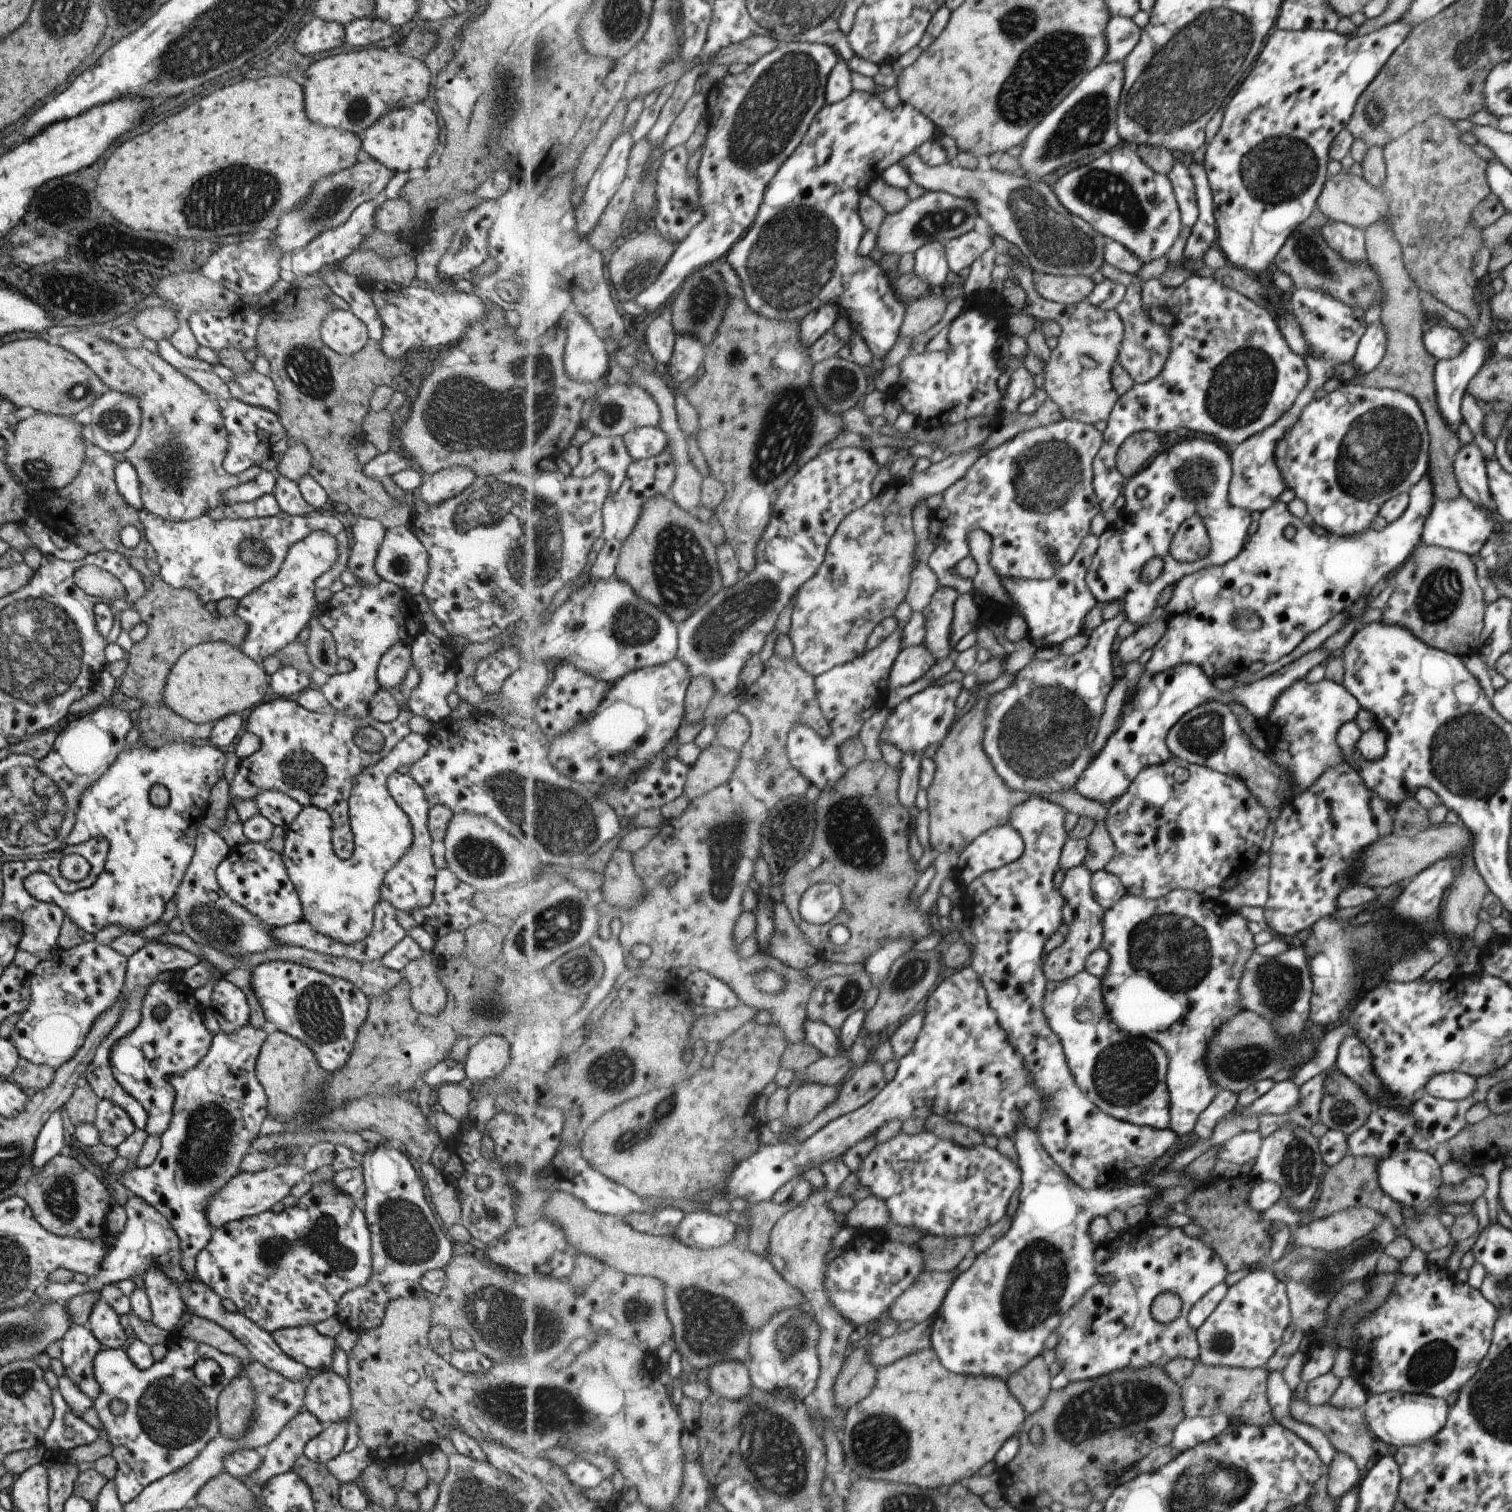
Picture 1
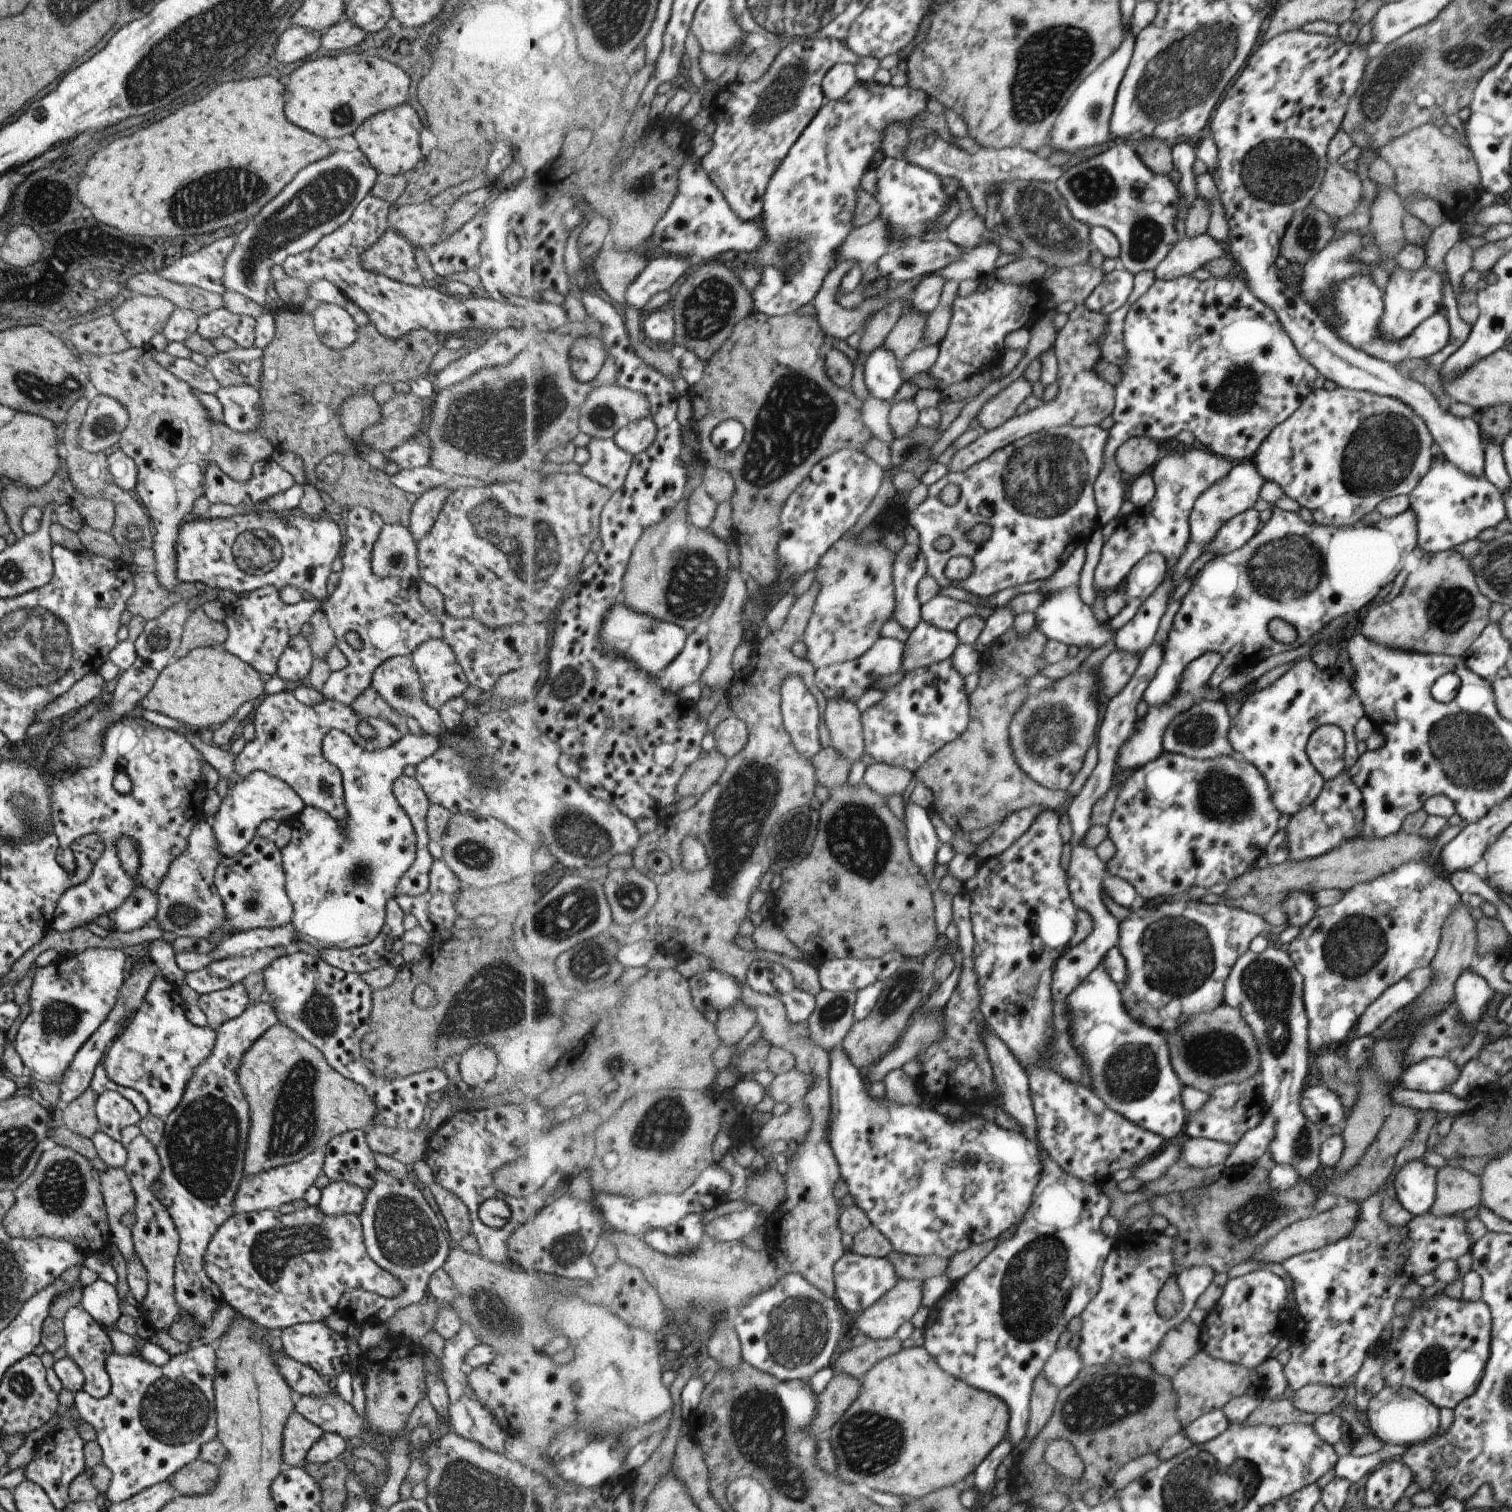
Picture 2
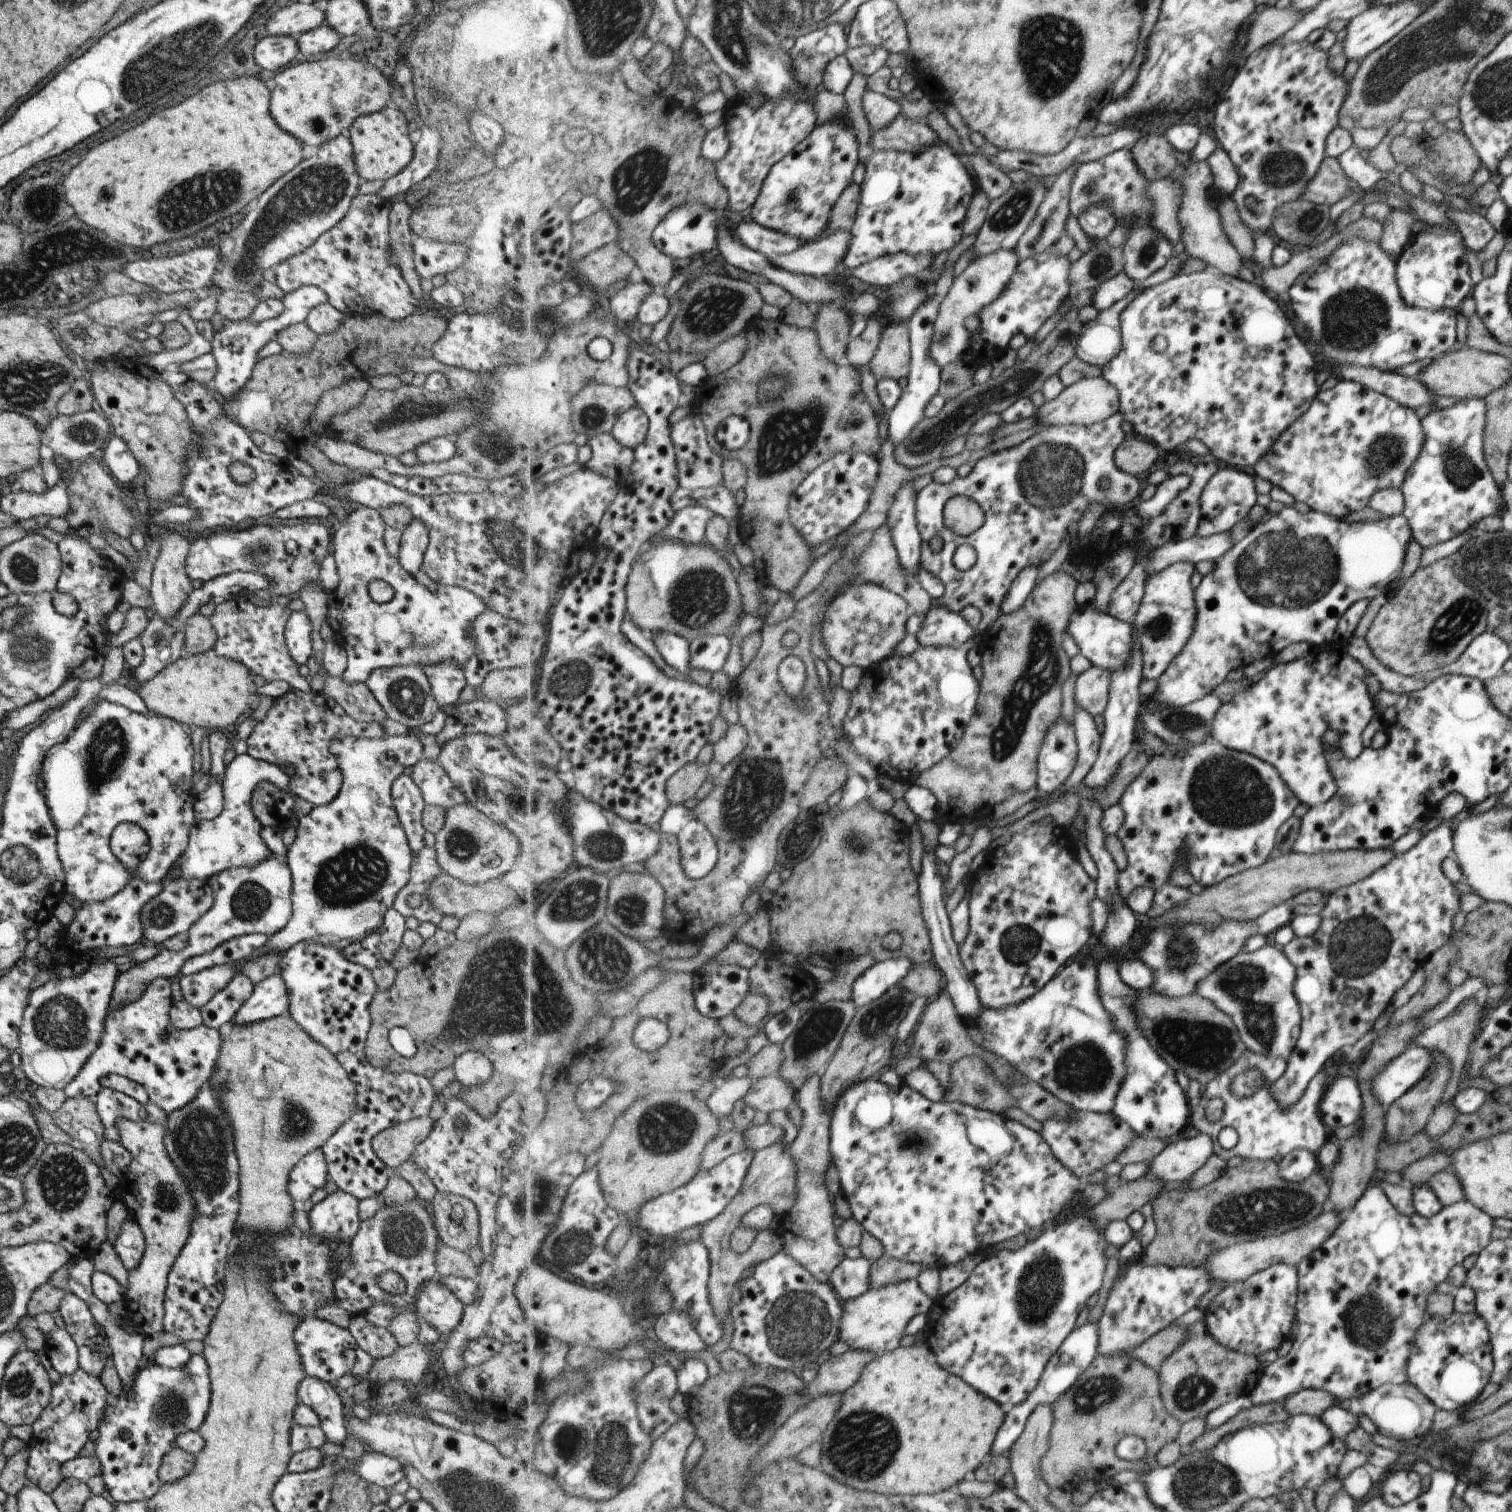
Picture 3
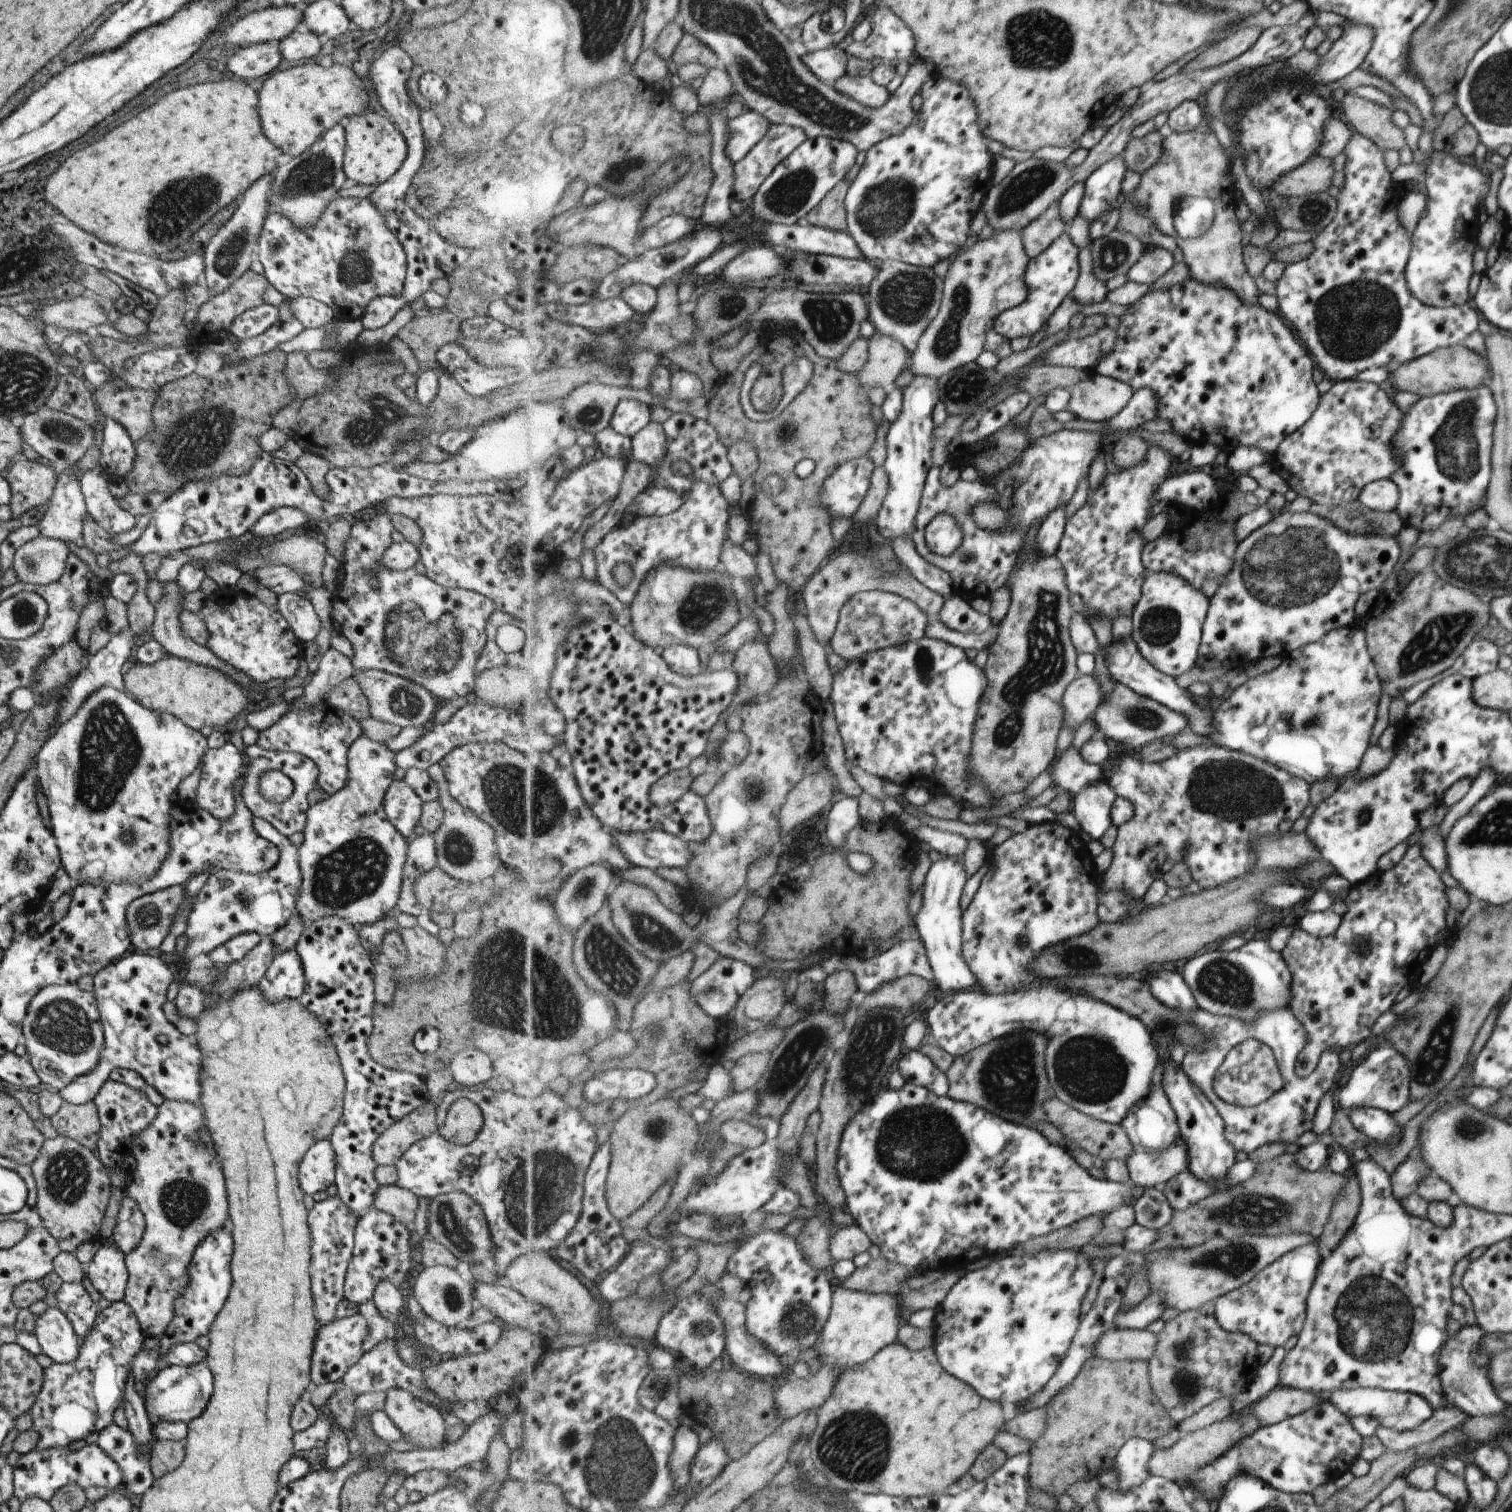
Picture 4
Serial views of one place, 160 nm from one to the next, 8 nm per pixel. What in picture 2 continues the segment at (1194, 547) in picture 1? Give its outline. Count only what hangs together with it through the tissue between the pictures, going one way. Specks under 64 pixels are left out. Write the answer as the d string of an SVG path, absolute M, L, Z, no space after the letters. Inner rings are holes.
M1252 460L1234 462L1229 472L1219 481L1213 483L1204 493L1201 493L1191 510L1189 517L1189 546L1185 554L1182 554L1178 565L1174 568L1172 579L1176 587L1184 580L1185 572L1193 560L1204 552L1204 546L1208 545L1218 531L1218 528L1232 516L1251 509L1258 499L1258 492L1265 482L1257 472Z

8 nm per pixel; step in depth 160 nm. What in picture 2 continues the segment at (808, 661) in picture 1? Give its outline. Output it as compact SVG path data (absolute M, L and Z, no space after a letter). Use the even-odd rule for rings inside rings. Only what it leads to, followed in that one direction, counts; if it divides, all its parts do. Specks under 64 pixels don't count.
M1083 303L1076 304L1075 308L1067 313L1067 321L1056 334L1051 347L1057 358L1057 393L1054 399L1027 414L1016 414L999 428L985 430L972 443L951 455L946 465L947 470L951 473L965 472L978 462L989 458L996 450L1042 430L1069 425L1093 426L1098 425L1103 418L1112 416L1116 408L1116 388L1095 372L1096 364L1103 359L1100 341L1109 332L1108 315L1089 310ZM861 533L852 536L843 536L839 541L836 542L835 545L832 546L831 549L828 550L827 553L823 555L823 558L820 560L820 564L816 569L816 576L813 583L817 582L821 584L821 588L819 594L816 598L816 604L814 606L812 617L810 618L808 628L805 631L804 637L802 641L806 646L806 655L805 659L811 661L813 666L818 671L819 669L823 669L826 666L844 663L847 661L855 661L859 657L863 657L865 652L875 644L875 642L879 641L881 637L883 637L883 628L887 622L891 621L894 616L896 610L896 583L894 582L894 564L897 560L897 551L892 551L884 542L883 539L881 541L875 541L873 546L869 543L864 543L860 537Z

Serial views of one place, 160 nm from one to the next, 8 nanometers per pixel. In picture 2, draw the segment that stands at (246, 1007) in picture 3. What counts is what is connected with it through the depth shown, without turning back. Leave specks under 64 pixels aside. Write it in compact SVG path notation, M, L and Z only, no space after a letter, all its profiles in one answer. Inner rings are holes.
M265 998L250 1004L234 1019L225 1021L217 1030L208 1057L193 1069L177 1106L165 1117L161 1140L156 1150L160 1176L152 1184L152 1192L172 1218L178 1234L178 1251L174 1262L174 1297L178 1304L178 1316L191 1319L198 1326L205 1326L218 1311L222 1300L216 1284L207 1278L203 1270L203 1257L210 1237L234 1212L233 1195L243 1176L244 1152L250 1129L249 1109L238 1083L236 1072L243 1053L270 1026L277 1023L271 1003Z

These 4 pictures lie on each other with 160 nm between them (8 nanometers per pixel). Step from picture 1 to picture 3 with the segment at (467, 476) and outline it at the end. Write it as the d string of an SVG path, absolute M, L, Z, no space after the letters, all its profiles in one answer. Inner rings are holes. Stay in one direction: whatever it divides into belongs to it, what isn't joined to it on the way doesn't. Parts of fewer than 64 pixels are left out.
M415 517L405 525L400 532L400 543L397 560L399 564L410 574L414 575L420 570L420 564L425 547L428 543L426 526Z

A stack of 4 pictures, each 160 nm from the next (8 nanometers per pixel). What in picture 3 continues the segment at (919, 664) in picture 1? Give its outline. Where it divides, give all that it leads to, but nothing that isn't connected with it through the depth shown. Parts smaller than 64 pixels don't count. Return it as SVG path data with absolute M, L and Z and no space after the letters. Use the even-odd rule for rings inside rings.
M935 607L923 616L924 623L917 638L921 647L958 647L978 635L977 630L961 614L948 607Z

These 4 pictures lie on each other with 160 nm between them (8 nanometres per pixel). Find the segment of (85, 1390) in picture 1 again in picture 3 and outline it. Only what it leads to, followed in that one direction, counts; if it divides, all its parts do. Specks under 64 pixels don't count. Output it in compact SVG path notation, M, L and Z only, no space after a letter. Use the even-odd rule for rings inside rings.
M65 1292L58 1310L65 1330L76 1346L78 1368L93 1378L99 1378L107 1360L108 1348L101 1345L104 1338L95 1328L96 1322L87 1305L73 1293Z

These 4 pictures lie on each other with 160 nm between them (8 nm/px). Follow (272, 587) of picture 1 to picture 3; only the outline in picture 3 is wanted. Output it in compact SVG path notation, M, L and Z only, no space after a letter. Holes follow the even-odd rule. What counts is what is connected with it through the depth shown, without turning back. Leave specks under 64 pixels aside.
M240 594L218 603L208 618L214 628L216 639L212 646L217 656L240 662L252 676L261 676L265 682L287 682L289 690L308 693L310 684L299 674L298 666L289 656L283 631L289 611L282 605L283 597L272 606L264 608L249 603Z

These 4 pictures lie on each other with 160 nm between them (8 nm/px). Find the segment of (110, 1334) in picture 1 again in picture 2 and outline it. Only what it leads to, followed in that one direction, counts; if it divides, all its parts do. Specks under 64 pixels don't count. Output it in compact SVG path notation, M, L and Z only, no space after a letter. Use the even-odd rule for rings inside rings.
M97 1278L91 1284L81 1290L82 1299L79 1306L93 1318L102 1329L110 1329L117 1322L120 1310L118 1298L114 1286Z

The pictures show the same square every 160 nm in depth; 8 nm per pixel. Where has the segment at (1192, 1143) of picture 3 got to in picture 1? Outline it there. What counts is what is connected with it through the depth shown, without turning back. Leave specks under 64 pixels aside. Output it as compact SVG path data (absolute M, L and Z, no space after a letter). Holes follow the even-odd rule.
M1247 1131L1228 1138L1219 1150L1217 1159L1243 1164L1259 1156L1263 1138L1255 1131Z

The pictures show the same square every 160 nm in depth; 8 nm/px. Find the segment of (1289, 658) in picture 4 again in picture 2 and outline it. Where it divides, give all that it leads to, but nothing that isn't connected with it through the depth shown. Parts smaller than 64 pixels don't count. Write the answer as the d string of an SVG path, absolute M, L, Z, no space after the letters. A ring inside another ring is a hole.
M1298 657L1293 667L1279 679L1265 688L1251 692L1241 703L1239 713L1233 718L1232 726L1228 730L1228 741L1236 756L1255 764L1261 771L1271 790L1271 798L1276 809L1281 811L1281 814L1292 815L1313 804L1326 781L1308 758L1308 738L1321 725L1332 727L1335 734L1343 737L1342 758L1345 764L1352 765L1361 756L1361 746L1357 746L1354 737L1354 726L1363 715L1369 718L1349 680L1335 671L1318 670L1309 657Z

